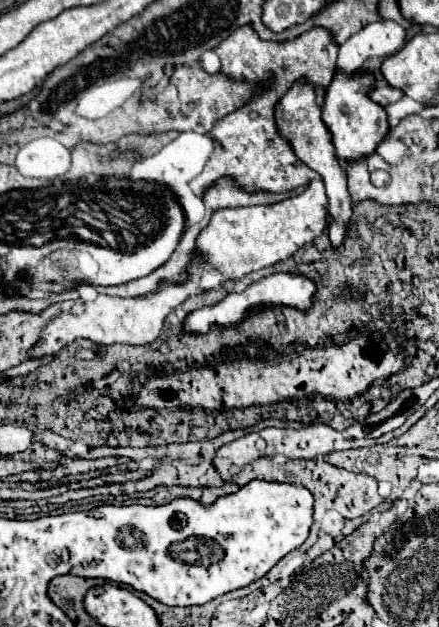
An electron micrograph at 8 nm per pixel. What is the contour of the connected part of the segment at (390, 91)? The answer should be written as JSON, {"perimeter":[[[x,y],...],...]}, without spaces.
{"perimeter":[[[375,87],[369,97],[371,97],[375,103],[379,103],[379,105],[385,107],[385,105],[391,105],[391,103],[403,99],[405,93],[401,93],[401,89],[393,89],[393,87]]]}

